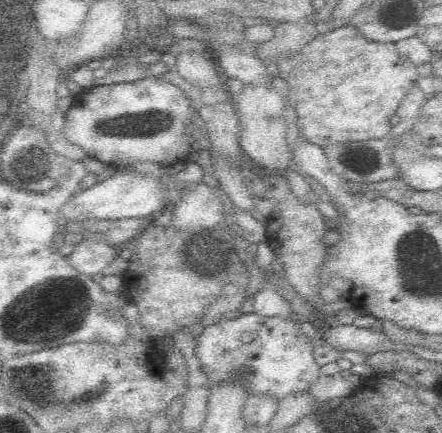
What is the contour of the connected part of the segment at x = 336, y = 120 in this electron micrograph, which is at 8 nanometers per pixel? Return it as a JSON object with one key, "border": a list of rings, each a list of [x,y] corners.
{"border":[[[348,24],[317,34],[300,50],[280,55],[274,63],[288,86],[288,102],[298,112],[297,130],[316,146],[389,136],[396,108],[412,86],[422,83],[423,75],[399,54],[396,42],[370,42]]]}

